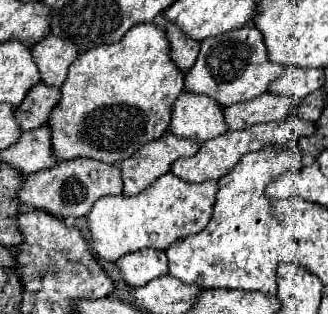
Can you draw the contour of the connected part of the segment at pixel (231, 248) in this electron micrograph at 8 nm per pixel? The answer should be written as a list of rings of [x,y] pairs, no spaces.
[[[271,146],[261,148],[259,152],[249,152],[235,164],[235,170],[227,172],[227,176],[221,176],[217,180],[219,190],[217,190],[217,200],[213,206],[213,216],[203,228],[203,232],[197,232],[195,236],[185,236],[183,240],[175,240],[165,254],[169,258],[169,274],[185,284],[193,284],[201,290],[207,288],[229,288],[229,290],[257,290],[263,292],[265,296],[277,296],[277,264],[279,264],[279,244],[283,236],[281,224],[273,218],[271,214],[271,200],[265,196],[265,186],[273,182],[277,176],[289,170],[301,170],[301,152],[297,148],[289,150],[273,150]]]

